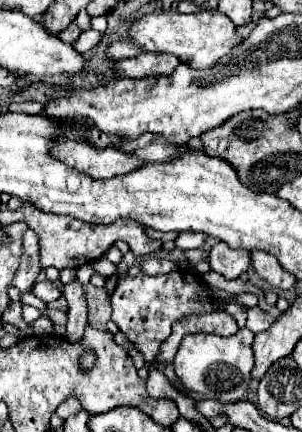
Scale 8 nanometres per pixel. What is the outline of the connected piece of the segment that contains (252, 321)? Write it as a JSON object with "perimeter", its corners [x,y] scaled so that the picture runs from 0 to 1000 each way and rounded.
{"perimeter":[[[854,708],[815,713],[815,759],[834,764],[841,773],[854,773],[868,764],[887,764],[887,755],[894,755],[901,741],[907,741],[907,731],[887,727],[887,722],[874,722],[874,718],[861,718]]]}

